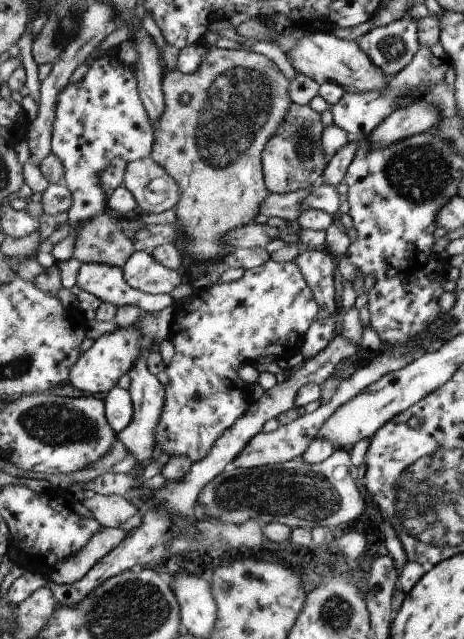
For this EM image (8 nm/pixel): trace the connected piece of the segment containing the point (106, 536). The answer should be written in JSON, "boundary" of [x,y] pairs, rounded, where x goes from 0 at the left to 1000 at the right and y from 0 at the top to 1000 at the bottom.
{"boundary":[[[216,825],[172,864],[125,879],[121,892],[108,901],[110,908],[149,915],[179,906],[209,879],[259,854],[272,840],[274,833],[263,826]]]}

